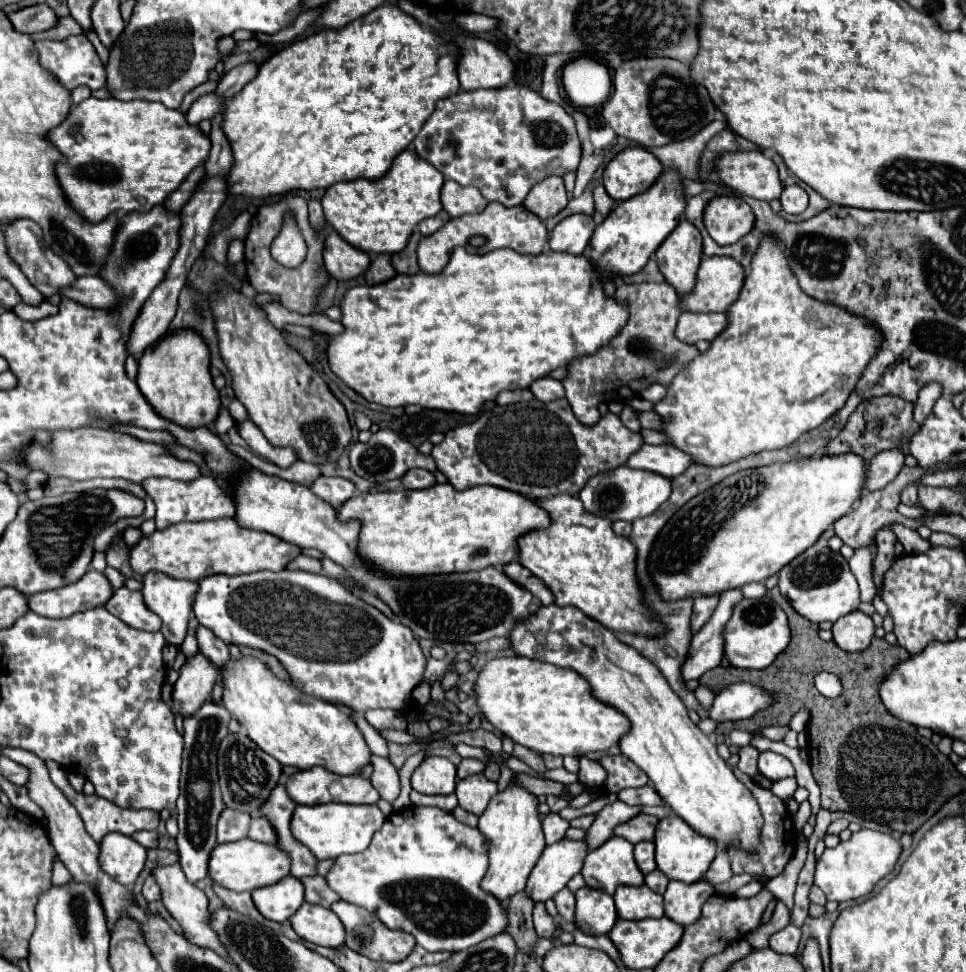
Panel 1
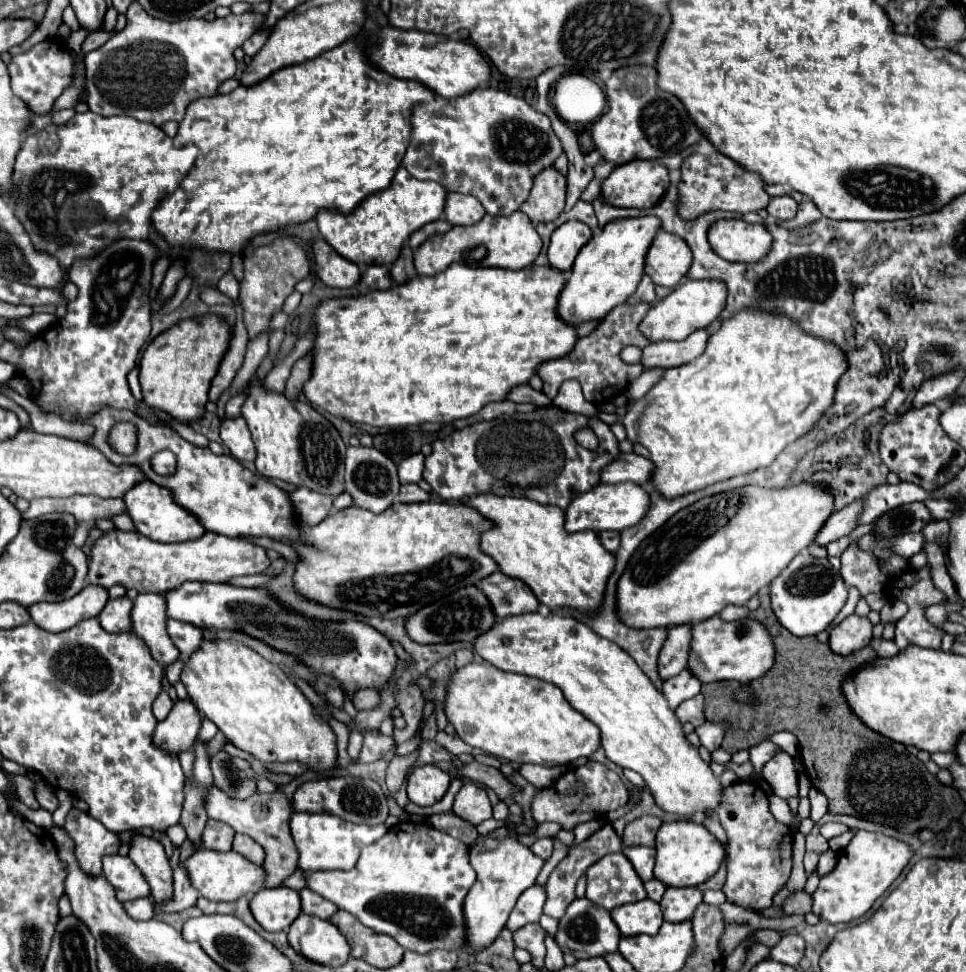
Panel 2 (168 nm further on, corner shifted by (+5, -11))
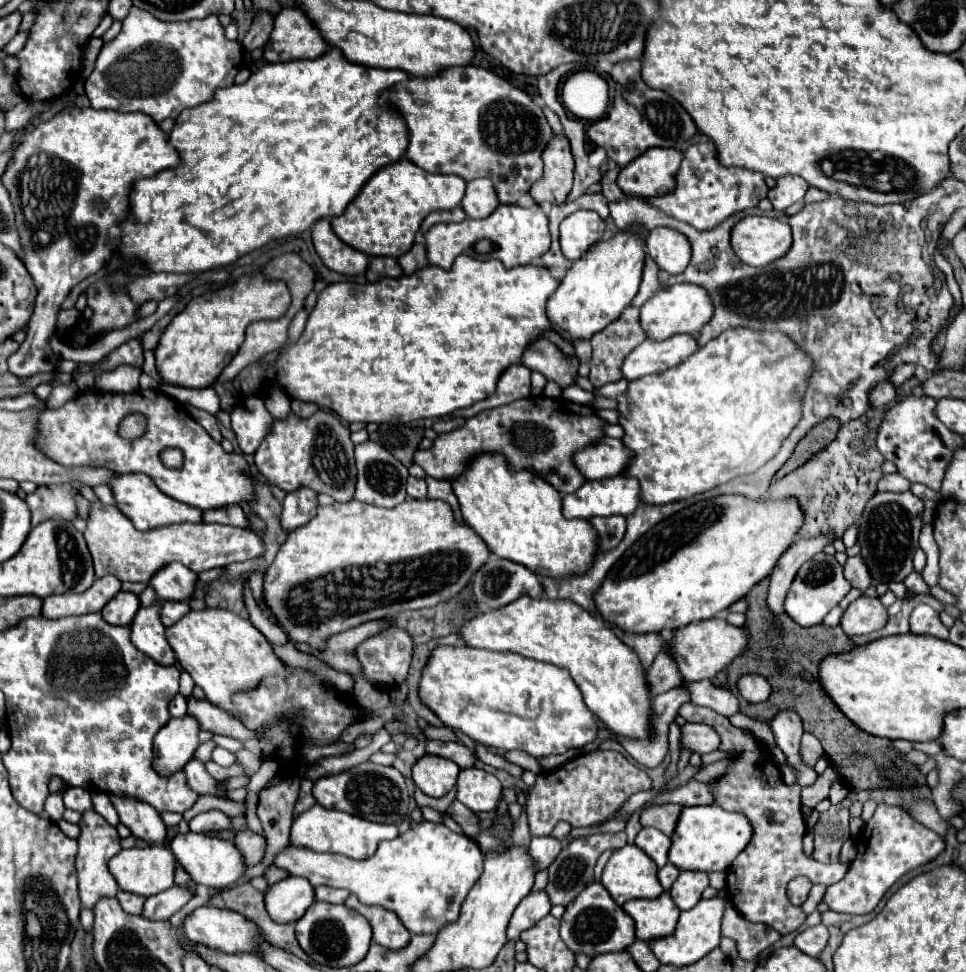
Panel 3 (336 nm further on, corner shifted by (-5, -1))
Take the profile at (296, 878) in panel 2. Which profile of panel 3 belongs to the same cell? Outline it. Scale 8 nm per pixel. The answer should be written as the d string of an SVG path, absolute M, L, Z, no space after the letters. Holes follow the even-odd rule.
M271 865L271 867L269 867L265 873L263 873L263 877L267 879L267 883L269 883L269 885L275 885L277 881L281 881L281 879L284 879L288 876L289 874L287 871L283 869L277 869L277 867L273 867L273 865Z

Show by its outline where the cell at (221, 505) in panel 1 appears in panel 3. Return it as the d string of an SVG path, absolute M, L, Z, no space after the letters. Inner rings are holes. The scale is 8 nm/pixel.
M117 475L109 483L115 499L115 507L141 531L153 529L153 527L163 527L169 523L199 523L201 521L201 511L197 507L185 507L185 503L177 503L177 499L169 499L169 495L161 495L153 483L149 483L147 475Z

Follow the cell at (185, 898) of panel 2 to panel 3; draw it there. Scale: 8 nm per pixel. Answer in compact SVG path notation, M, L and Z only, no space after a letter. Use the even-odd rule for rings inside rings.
M173 885L169 891L161 891L161 895L149 897L143 905L141 917L151 921L165 921L171 915L175 915L191 897L193 893L189 889Z

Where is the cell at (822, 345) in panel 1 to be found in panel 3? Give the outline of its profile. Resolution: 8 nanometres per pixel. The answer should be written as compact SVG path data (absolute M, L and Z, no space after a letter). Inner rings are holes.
M729 329L721 333L717 339L709 341L705 347L697 349L693 355L689 355L685 361L681 361L677 367L671 367L669 371L661 375L647 375L637 381L631 381L627 391L617 395L617 411L619 411L619 425L623 427L623 445L633 453L631 463L625 467L623 475L635 477L641 485L641 501L645 505L667 505L681 499L689 499L697 493L705 493L709 489L715 489L717 485L723 485L735 477L749 475L757 471L761 465L765 465L781 447L783 439L789 435L789 431L797 425L797 419L801 417L801 391L805 391L805 375L809 375L809 359L801 355L801 349L791 341L785 339L781 333L761 333L761 331L745 331L745 329Z

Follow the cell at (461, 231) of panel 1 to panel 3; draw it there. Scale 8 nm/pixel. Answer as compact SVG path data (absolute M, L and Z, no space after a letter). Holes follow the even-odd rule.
M499 205L493 215L485 219L465 219L461 223L437 223L425 233L425 245L429 261L441 269L449 269L457 255L469 255L479 261L499 259L505 267L529 265L537 261L551 243L549 221L541 205L519 207Z

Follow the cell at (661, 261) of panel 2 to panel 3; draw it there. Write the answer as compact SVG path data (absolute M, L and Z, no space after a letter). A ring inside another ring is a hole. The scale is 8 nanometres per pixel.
M655 227L647 233L645 247L653 261L671 275L685 271L685 267L689 265L691 247L685 235L681 235L679 231L673 231L669 227Z

